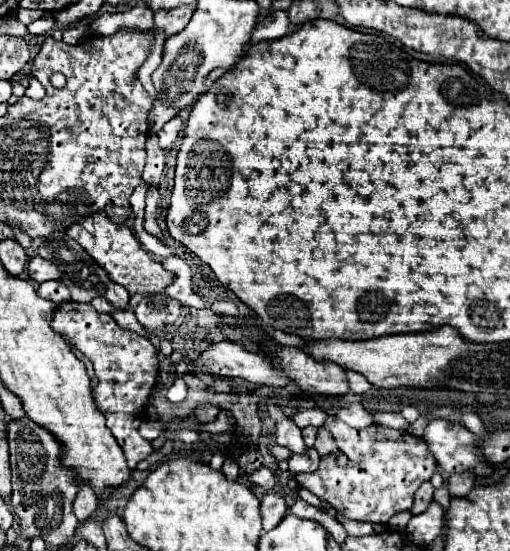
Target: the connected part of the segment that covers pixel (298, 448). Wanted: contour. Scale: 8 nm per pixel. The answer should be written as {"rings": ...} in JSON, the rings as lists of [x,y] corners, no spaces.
{"rings":[[[270,406],[268,408],[268,416],[272,420],[276,420],[274,438],[276,438],[276,442],[280,446],[286,446],[290,452],[298,452],[298,454],[306,450],[302,434],[300,434],[300,428],[284,414],[282,406]]]}

